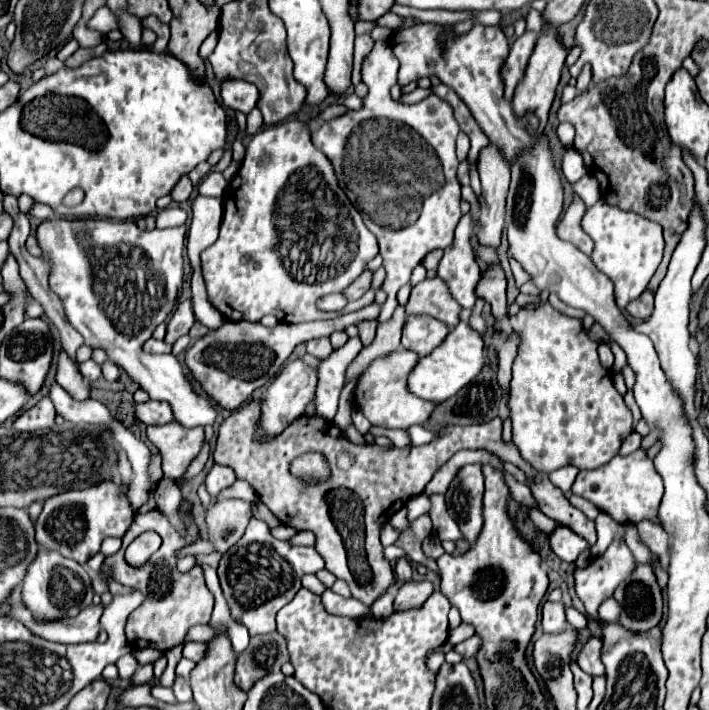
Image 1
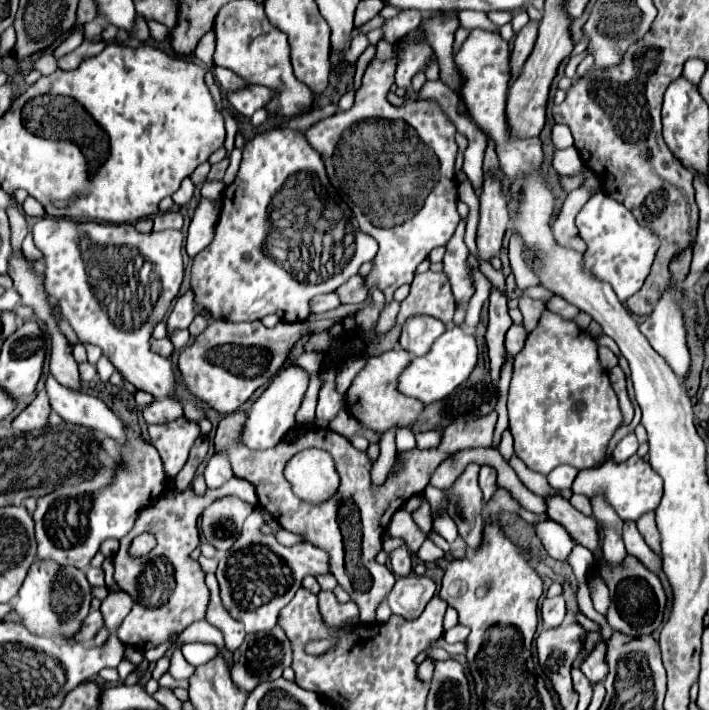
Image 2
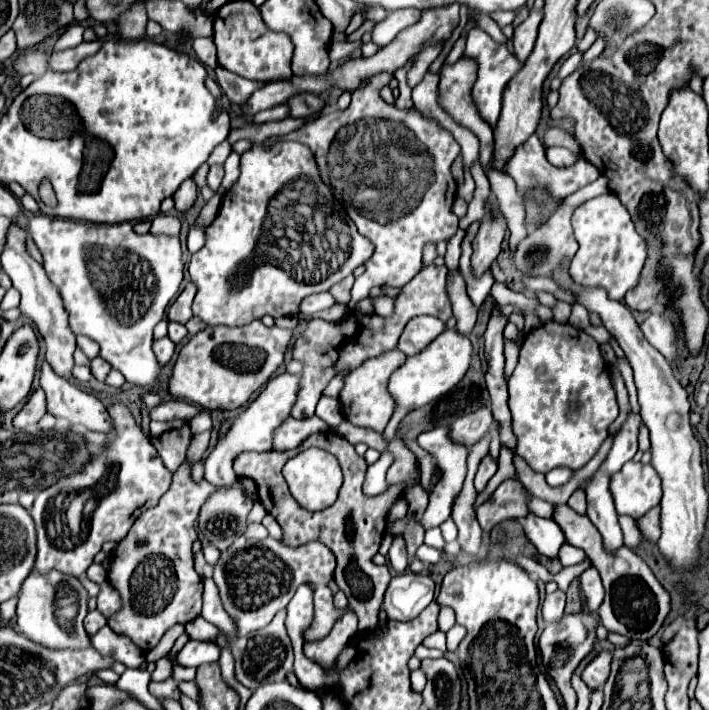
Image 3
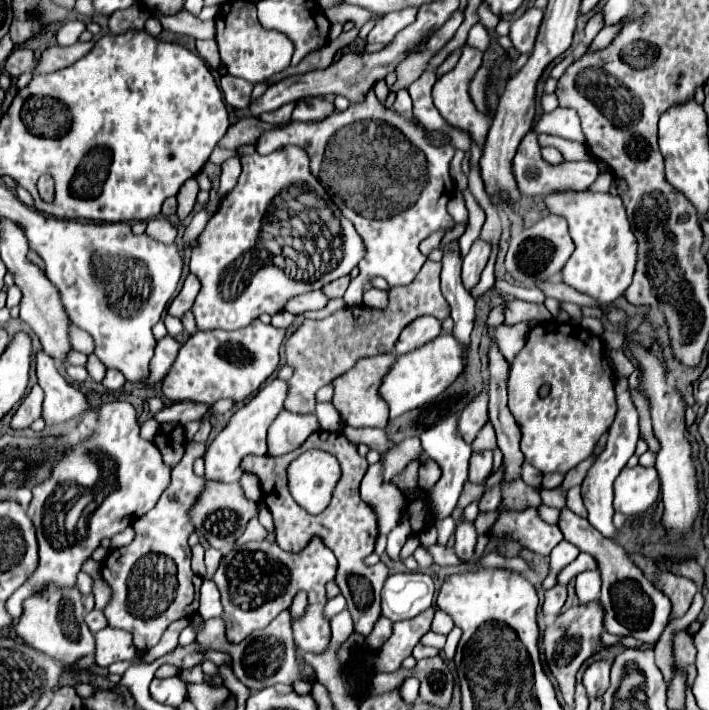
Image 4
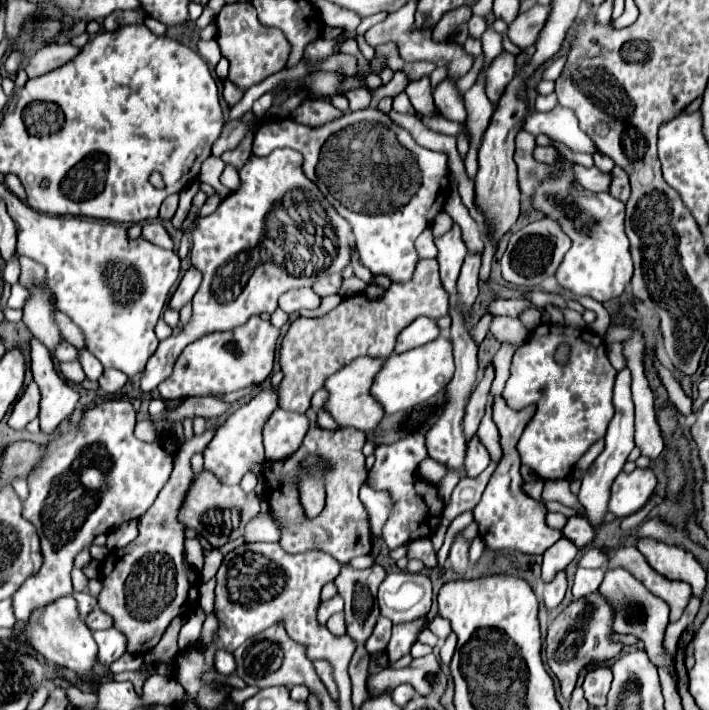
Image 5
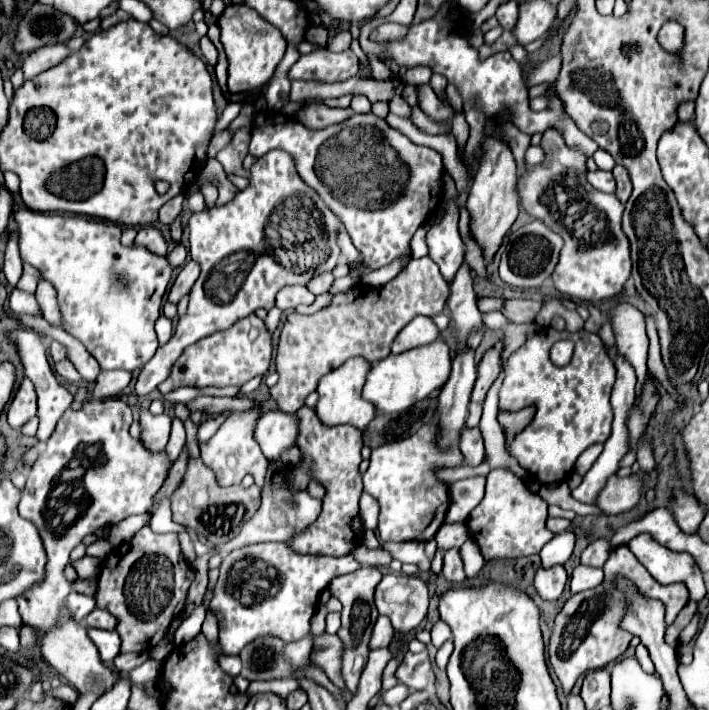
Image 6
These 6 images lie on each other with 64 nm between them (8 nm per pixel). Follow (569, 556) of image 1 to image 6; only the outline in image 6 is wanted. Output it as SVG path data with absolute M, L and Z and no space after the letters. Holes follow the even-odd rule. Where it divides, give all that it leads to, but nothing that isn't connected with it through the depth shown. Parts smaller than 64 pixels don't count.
M534 406L524 408L520 412L498 412L498 422L506 436L506 442L512 442L532 422L535 412ZM496 468L490 470L486 494L482 502L470 512L466 524L470 526L472 538L478 542L484 560L530 556L538 554L554 538L554 534L546 528L546 508L548 504L538 494L532 494L512 470Z

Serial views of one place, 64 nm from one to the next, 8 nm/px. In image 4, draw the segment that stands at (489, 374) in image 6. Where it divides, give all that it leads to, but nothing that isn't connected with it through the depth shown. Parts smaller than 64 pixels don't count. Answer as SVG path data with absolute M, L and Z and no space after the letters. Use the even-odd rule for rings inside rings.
M484 392L484 396L478 396L476 400L472 400L472 404L468 408L464 408L464 412L460 414L458 432L468 444L472 444L476 434L486 424L488 424L488 394Z

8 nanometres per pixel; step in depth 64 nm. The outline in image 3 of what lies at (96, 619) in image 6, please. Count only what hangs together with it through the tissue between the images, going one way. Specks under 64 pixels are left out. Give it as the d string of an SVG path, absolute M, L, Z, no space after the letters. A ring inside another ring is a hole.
M98 610L88 612L88 616L84 618L84 628L86 628L88 636L94 636L102 626L106 626L106 618Z

